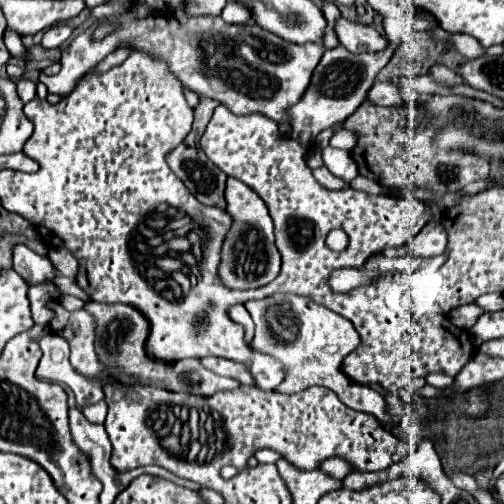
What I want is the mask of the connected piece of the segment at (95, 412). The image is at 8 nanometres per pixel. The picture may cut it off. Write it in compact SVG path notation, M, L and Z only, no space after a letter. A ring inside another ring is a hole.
M106 401L90 405L88 409L84 409L84 415L92 423L104 423L104 419L106 419Z

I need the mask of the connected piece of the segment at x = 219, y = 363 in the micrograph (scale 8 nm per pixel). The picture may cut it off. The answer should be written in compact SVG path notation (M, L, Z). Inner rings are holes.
M204 357L204 359L200 359L200 363L202 363L202 367L206 367L208 371L212 371L216 375L232 377L240 385L252 385L252 377L248 375L248 369L242 363L234 363L234 361L220 359L220 357Z

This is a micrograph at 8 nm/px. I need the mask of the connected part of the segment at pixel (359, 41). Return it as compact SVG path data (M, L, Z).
M340 19L336 23L336 37L350 53L380 53L388 47L388 39L382 37L374 27L350 23L346 19Z

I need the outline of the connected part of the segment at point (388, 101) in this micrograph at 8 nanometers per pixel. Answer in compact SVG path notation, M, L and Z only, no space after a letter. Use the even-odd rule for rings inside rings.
M376 81L372 85L372 89L368 91L368 101L376 103L376 105L384 105L384 107L404 105L404 99L402 99L400 91L388 81Z

